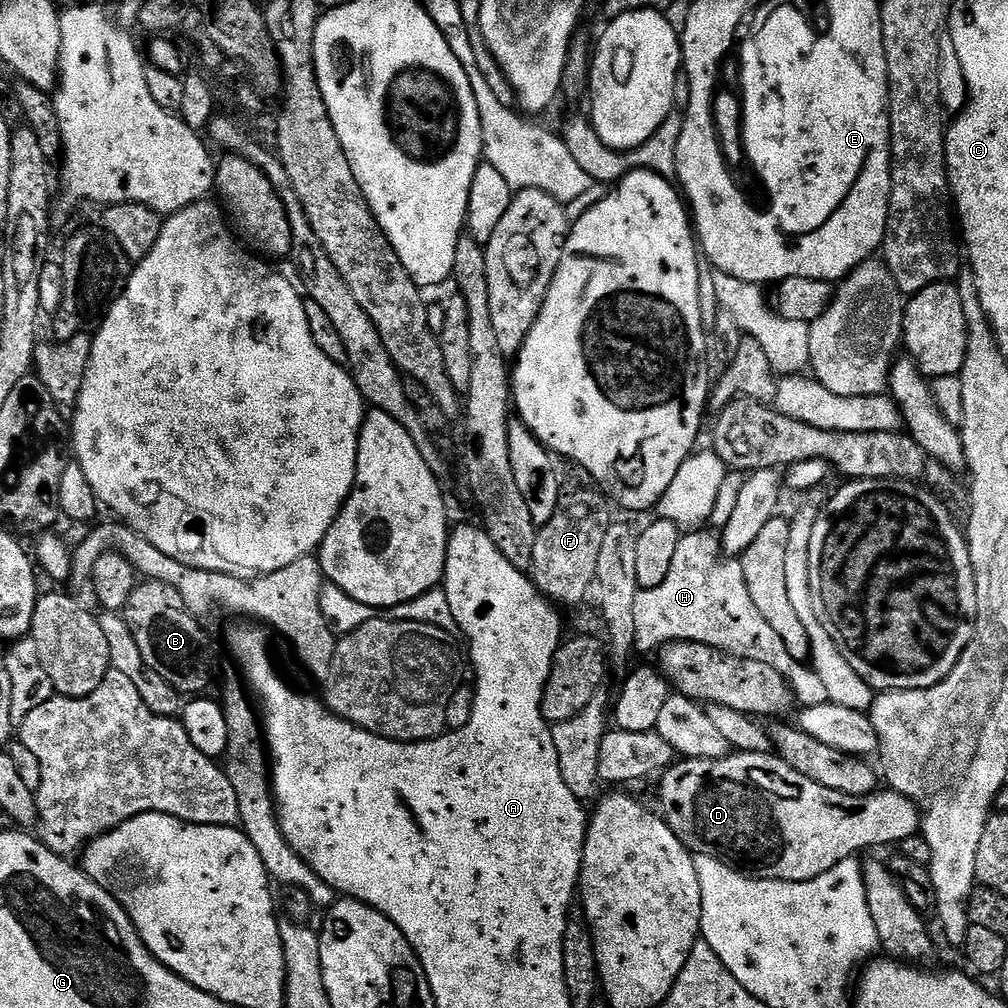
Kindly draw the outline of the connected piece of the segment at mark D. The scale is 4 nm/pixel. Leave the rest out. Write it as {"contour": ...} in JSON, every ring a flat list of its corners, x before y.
{"contour":[[733,751,731,754,718,758,717,760,690,760,681,759,672,765,667,772,659,777,660,780,660,808,664,821,670,826,670,830,684,847,693,854,718,858,726,866,735,868,738,872,743,872,745,876,754,880,785,880,786,882,806,882,826,874,838,862,851,860,859,857,859,852,864,852,867,848,884,848,887,844,898,846,906,838,917,835,922,828,922,813,917,808,916,803,910,798,891,790,877,790,868,796,847,796,838,794,838,790,826,790,826,786,818,786,818,782,810,782,798,770,791,766,786,766,786,762,778,754,763,752,754,754,753,752]]}

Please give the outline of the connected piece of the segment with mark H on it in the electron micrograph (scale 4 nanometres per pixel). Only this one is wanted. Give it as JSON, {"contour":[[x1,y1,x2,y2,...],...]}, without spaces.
{"contour":[[699,530,681,535,670,572,660,586,639,589,634,600,636,648,641,652,658,650,673,640,689,640,718,648,732,656,750,658,774,666,778,674,788,679,793,697,804,708,829,703,826,685,807,663,793,658,782,638,775,632,750,599,746,590,746,574,742,574,739,559,725,558,720,537,712,530]]}

